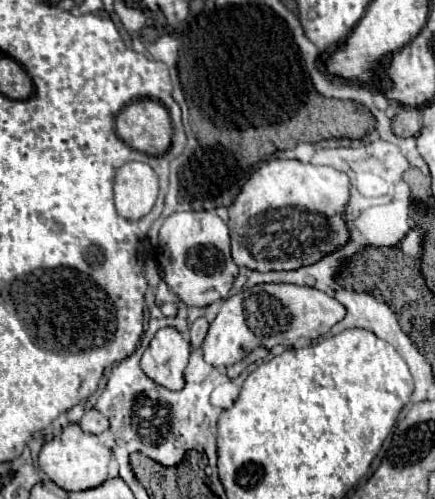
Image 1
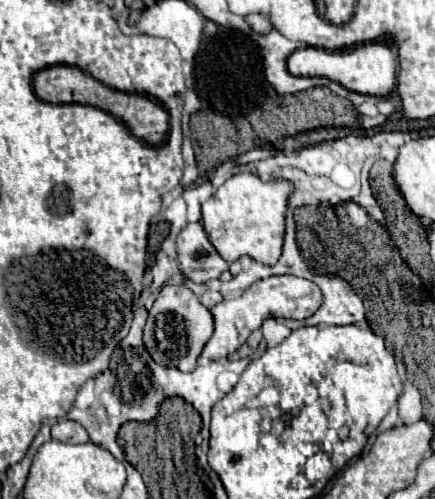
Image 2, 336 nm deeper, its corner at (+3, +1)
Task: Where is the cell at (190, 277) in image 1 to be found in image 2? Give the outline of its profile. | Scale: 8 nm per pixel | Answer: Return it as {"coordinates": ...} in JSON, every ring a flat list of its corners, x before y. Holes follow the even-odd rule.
{"coordinates":[[188,223,176,237,178,269,186,279,194,283,206,283,218,279,222,271,228,269,228,263,218,255,202,223]]}

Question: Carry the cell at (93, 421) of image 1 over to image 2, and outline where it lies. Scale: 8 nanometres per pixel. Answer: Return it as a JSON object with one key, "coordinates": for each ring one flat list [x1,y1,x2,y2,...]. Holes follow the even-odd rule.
{"coordinates":[[62,419,56,425,52,425,52,439,62,443,88,443,88,431,78,423,70,419]]}

